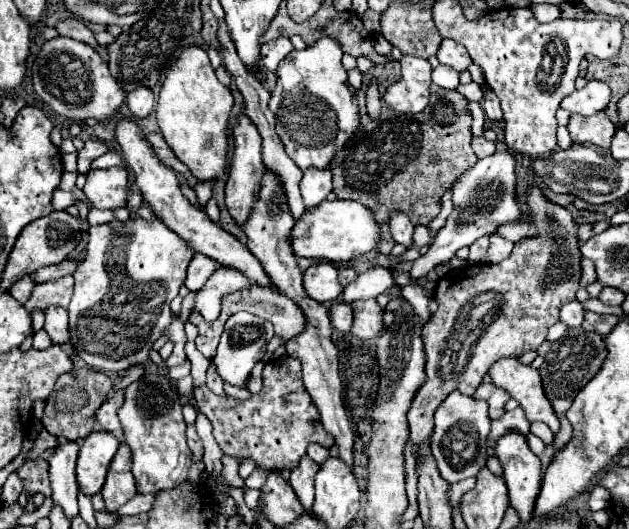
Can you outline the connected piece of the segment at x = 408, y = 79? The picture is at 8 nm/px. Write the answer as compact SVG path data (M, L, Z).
M401 57L401 79L387 87L383 101L397 113L421 113L431 95L431 65L425 59Z

